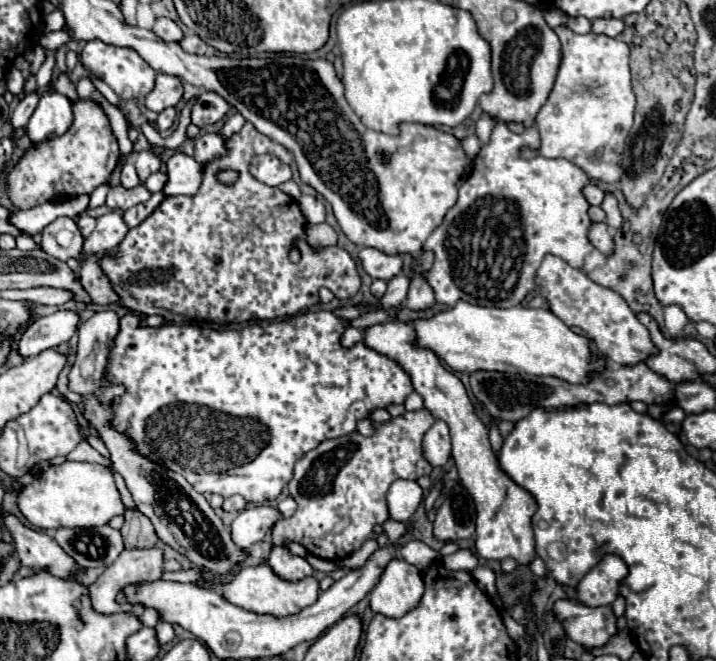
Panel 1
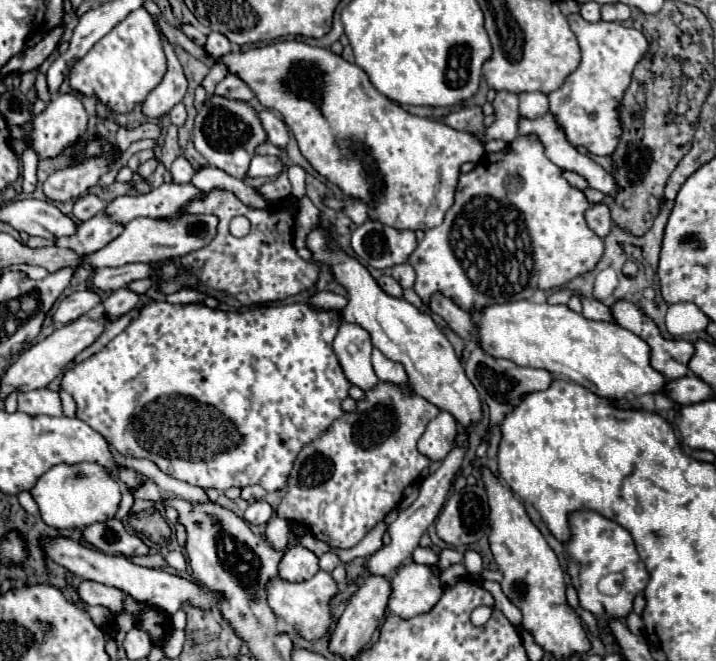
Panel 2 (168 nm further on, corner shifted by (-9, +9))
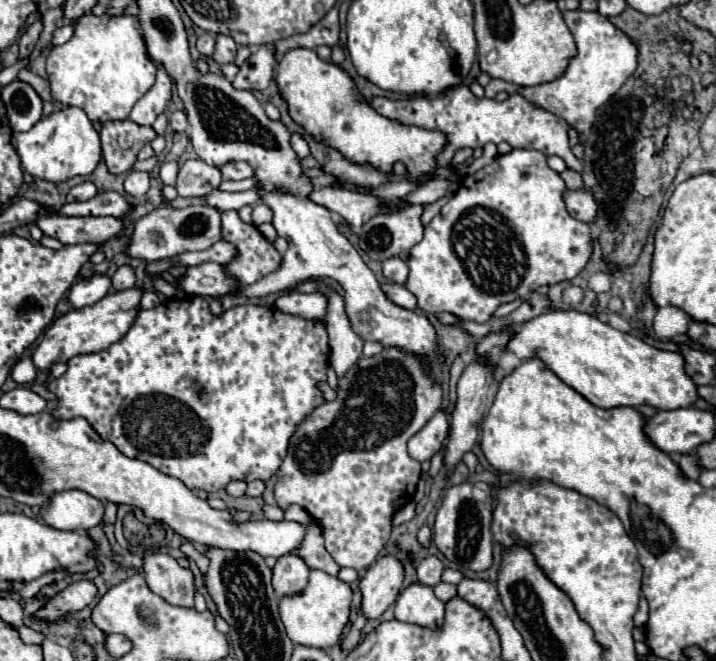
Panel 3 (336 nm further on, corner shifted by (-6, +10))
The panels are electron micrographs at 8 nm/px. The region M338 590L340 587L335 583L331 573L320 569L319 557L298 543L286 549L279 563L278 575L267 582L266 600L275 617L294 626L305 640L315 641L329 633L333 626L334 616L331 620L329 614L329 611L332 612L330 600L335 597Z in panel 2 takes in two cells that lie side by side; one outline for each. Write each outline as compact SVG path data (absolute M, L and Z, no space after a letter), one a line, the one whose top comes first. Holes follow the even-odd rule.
M298 543L284 552L279 563L278 575L287 582L301 582L315 576L319 569L319 557Z
M319 569L315 576L301 582L287 582L279 575L274 576L270 582L267 582L266 600L275 617L294 626L305 640L315 641L329 633L331 626L333 626L334 616L331 620L331 614L329 614L329 611L332 612L330 600L335 597L338 590L340 587L335 583L331 573Z

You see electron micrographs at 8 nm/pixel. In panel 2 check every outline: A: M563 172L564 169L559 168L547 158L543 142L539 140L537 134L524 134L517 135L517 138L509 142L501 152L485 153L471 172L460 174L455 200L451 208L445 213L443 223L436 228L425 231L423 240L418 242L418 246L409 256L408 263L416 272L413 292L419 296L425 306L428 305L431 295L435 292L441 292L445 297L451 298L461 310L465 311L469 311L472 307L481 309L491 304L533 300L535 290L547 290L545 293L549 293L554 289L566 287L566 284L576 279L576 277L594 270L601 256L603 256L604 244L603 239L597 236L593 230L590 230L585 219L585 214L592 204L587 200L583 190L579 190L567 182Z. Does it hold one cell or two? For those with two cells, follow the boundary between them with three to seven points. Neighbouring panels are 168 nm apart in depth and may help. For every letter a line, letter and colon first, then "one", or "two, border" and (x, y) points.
A: one

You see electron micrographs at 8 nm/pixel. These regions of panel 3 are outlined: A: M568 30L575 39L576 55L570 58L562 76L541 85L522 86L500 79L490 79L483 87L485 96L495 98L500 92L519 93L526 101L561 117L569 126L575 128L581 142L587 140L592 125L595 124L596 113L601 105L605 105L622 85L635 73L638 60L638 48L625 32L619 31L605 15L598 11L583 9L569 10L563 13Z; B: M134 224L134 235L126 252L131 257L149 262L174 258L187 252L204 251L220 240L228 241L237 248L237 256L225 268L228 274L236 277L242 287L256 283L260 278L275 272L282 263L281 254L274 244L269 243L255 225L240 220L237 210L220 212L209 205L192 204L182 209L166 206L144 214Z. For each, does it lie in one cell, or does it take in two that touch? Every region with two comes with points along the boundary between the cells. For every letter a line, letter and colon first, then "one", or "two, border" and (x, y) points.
A: one
B: two, border (221, 212), (221, 237), (223, 239)

